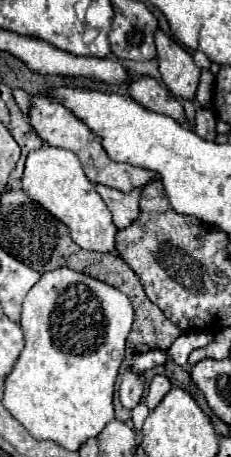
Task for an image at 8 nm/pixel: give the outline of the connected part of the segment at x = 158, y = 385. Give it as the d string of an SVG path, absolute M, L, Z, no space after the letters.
M156 374L154 378L152 378L152 382L150 382L150 388L148 388L148 396L146 396L146 406L150 408L150 410L154 410L158 404L160 404L160 400L166 396L166 392L170 390L170 380L166 378L166 376L160 376L160 374Z

